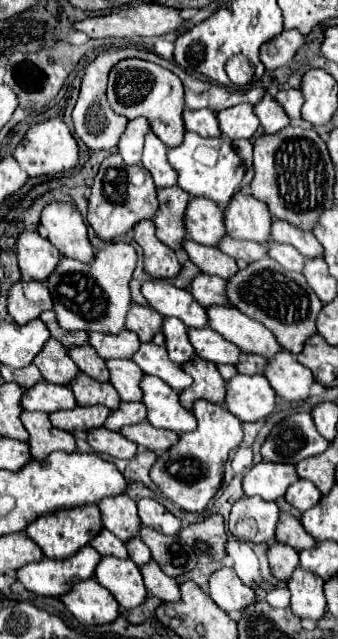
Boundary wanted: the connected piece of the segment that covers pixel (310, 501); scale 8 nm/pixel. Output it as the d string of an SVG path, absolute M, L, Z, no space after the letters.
M297 480L285 492L285 500L293 508L297 508L299 512L305 512L307 508L313 508L319 502L319 498L321 498L321 492L315 488L315 484L311 484L311 480Z

